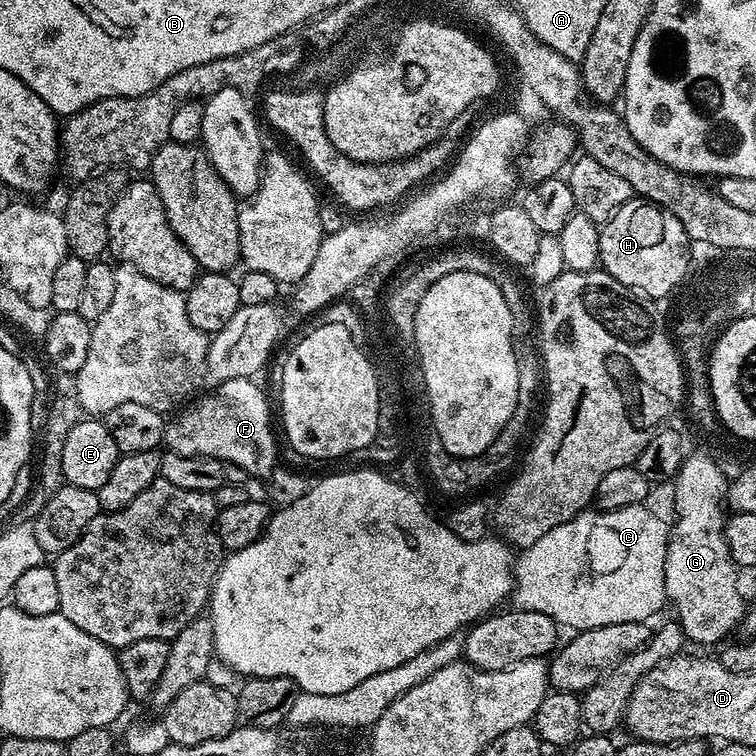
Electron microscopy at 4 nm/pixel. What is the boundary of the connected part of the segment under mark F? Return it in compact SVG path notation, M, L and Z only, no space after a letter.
M228 379L217 383L216 387L212 392L198 398L195 397L192 401L189 401L182 409L179 409L174 415L176 415L172 420L171 418L165 423L164 427L164 438L163 443L165 447L174 453L183 454L187 457L214 457L219 460L223 460L224 463L234 464L244 468L251 479L256 480L256 478L262 478L262 480L269 479L275 468L278 466L278 448L276 446L276 440L272 432L272 424L270 422L270 408L266 400L265 394L262 392L261 388L256 384L257 381L253 379Z

